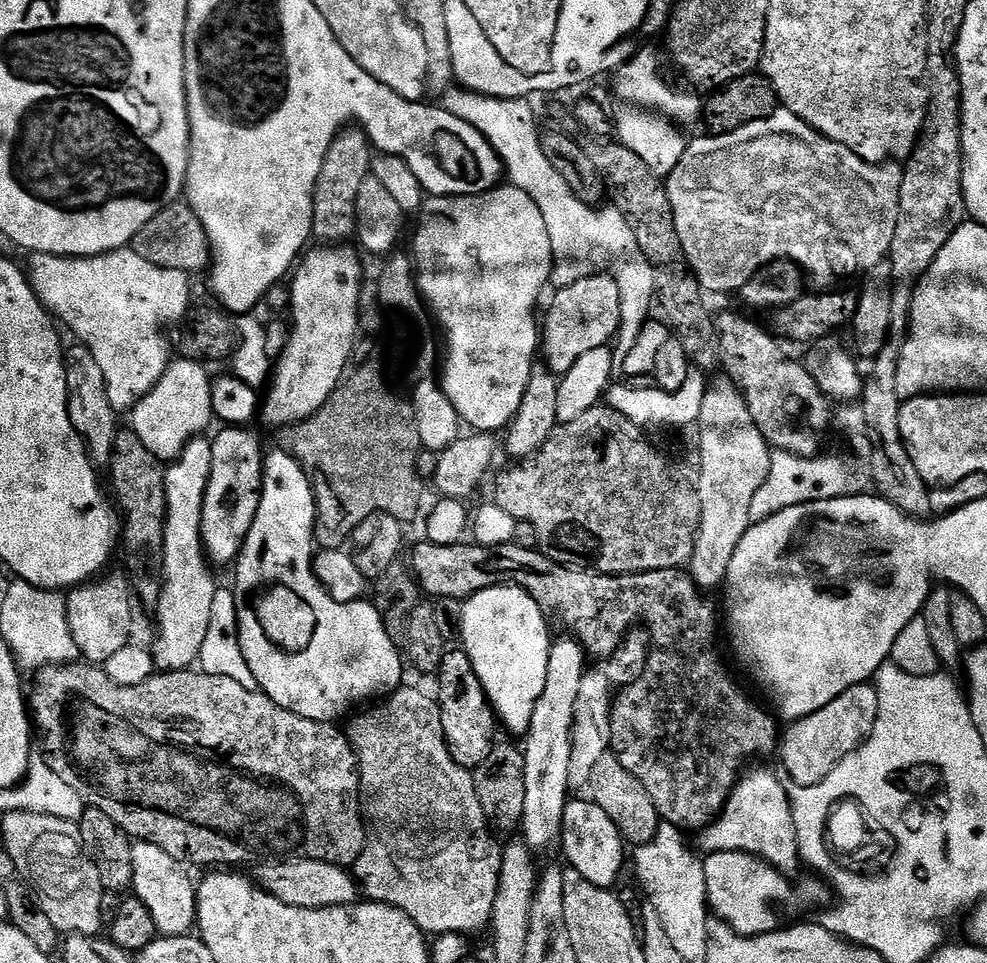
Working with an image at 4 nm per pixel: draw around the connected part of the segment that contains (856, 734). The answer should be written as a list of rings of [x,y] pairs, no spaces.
[[[866,683],[850,686],[850,690],[838,694],[834,702],[822,706],[822,710],[814,710],[814,714],[806,718],[791,721],[778,748],[778,756],[784,759],[784,768],[788,771],[787,779],[803,788],[820,784],[842,758],[855,752],[871,736],[877,718],[878,694],[871,683]]]

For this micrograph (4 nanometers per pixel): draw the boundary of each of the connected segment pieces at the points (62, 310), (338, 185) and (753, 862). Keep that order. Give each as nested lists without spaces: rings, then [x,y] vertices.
[[[131,247],[104,252],[100,256],[51,256],[37,252],[31,259],[28,268],[26,264],[26,275],[36,297],[61,325],[64,323],[76,335],[79,343],[88,347],[102,370],[102,378],[106,378],[112,409],[118,414],[131,413],[140,399],[158,386],[174,359],[174,344],[168,341],[164,327],[179,325],[190,311],[192,284],[188,281],[191,280],[189,273],[154,266],[154,262],[146,262],[146,258],[133,252]]]
[[[352,126],[341,131],[336,141],[330,146],[326,158],[322,162],[322,170],[318,170],[318,182],[314,186],[312,199],[312,230],[321,245],[340,246],[357,235],[356,207],[358,206],[358,190],[362,190],[362,182],[369,179],[372,170],[374,149],[368,143],[367,136],[359,127]]]
[[[709,852],[703,861],[711,915],[739,936],[760,936],[764,932],[777,931],[776,908],[792,908],[796,903],[804,908],[816,908],[829,903],[830,888],[823,879],[804,880],[795,888],[785,873],[745,852]]]

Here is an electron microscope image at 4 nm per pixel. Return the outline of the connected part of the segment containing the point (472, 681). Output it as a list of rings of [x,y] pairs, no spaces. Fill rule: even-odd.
[[[445,651],[438,679],[440,679],[440,696],[438,695],[440,717],[450,758],[454,758],[458,766],[474,770],[482,766],[482,762],[486,762],[490,750],[498,742],[496,736],[498,717],[492,703],[488,701],[482,682],[478,682],[478,674],[474,674],[470,658],[464,651]]]

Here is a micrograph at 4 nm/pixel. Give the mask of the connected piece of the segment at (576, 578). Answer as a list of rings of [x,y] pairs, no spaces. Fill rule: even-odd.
[[[421,542],[412,552],[410,571],[416,577],[416,582],[420,586],[421,593],[425,597],[432,596],[428,598],[459,600],[463,602],[476,592],[481,592],[487,588],[503,588],[507,586],[526,590],[526,594],[530,594],[530,598],[534,598],[534,602],[538,602],[539,608],[548,619],[553,621],[558,620],[572,628],[574,630],[573,635],[584,645],[585,653],[589,657],[594,656],[598,658],[597,660],[608,659],[617,651],[623,640],[627,637],[629,630],[635,625],[632,623],[646,622],[647,625],[645,627],[650,641],[647,662],[644,664],[643,674],[633,684],[623,687],[613,701],[610,752],[611,755],[618,758],[618,762],[622,762],[622,766],[626,766],[626,770],[630,770],[630,774],[634,774],[634,778],[638,778],[638,782],[642,782],[642,786],[646,786],[646,794],[650,794],[650,798],[658,810],[661,821],[665,824],[672,824],[678,829],[687,830],[689,833],[692,831],[693,834],[707,828],[723,812],[724,803],[728,801],[729,794],[735,790],[737,780],[740,779],[742,773],[745,771],[746,765],[744,763],[747,760],[754,759],[755,756],[768,756],[771,752],[773,755],[777,751],[777,717],[771,711],[768,713],[758,701],[751,700],[748,697],[747,690],[728,673],[728,668],[723,664],[720,652],[716,646],[718,640],[718,616],[716,608],[710,601],[703,600],[700,597],[703,596],[701,589],[696,587],[696,583],[692,581],[691,575],[687,571],[679,568],[667,568],[666,570],[658,570],[657,572],[635,572],[630,575],[602,575],[597,572],[589,572],[587,569],[567,568],[564,564],[554,562],[553,559],[550,559],[550,557],[539,550],[531,552],[514,542],[503,544],[502,546],[494,546],[493,548],[484,548],[475,542],[461,542],[454,546],[438,546],[437,544]]]

